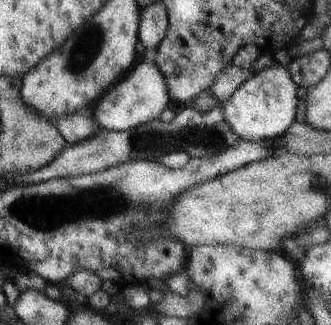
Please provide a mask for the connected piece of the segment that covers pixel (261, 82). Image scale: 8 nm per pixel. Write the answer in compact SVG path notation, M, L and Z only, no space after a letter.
M277 61L260 72L256 71L247 82L233 91L233 94L219 104L225 116L227 126L238 140L245 142L265 142L283 136L295 122L297 113L297 85L294 84L287 72L288 67Z

